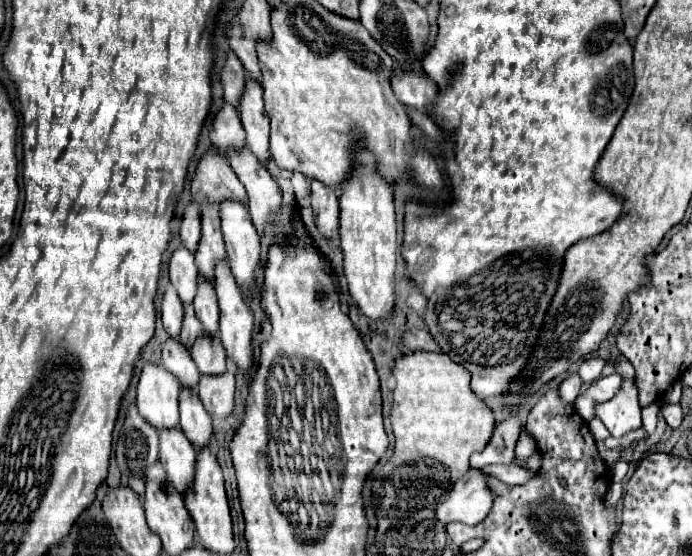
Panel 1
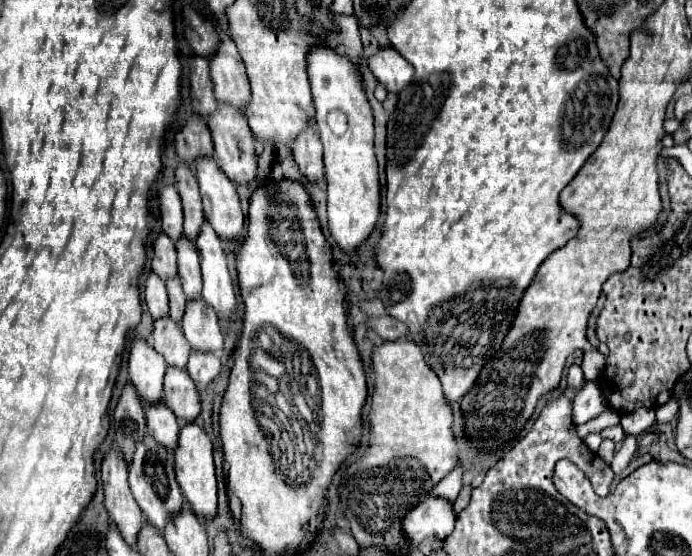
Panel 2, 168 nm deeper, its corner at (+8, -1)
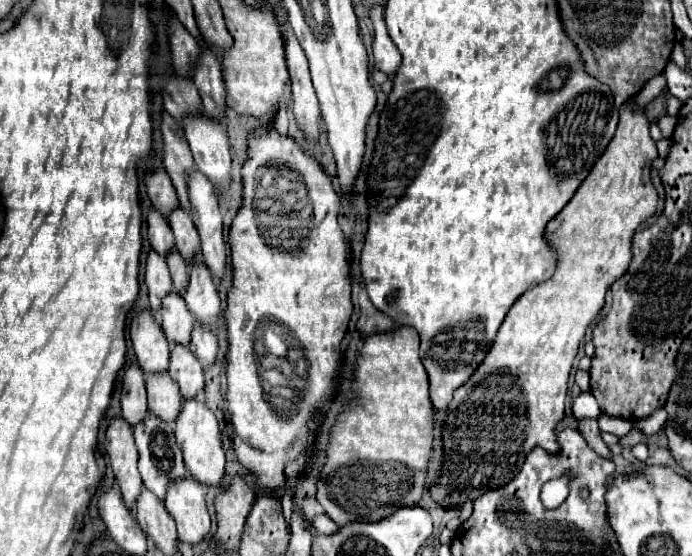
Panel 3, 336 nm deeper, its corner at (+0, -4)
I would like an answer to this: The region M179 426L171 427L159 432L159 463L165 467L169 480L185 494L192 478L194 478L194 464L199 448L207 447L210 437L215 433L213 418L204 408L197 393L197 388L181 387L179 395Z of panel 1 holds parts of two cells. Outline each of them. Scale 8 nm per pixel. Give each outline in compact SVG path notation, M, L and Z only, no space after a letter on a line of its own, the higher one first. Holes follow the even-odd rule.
M180 388L179 420L180 428L197 450L209 445L215 423L200 401L197 388Z
M180 426L159 432L159 463L165 467L169 480L185 494L192 478L197 449L186 438Z

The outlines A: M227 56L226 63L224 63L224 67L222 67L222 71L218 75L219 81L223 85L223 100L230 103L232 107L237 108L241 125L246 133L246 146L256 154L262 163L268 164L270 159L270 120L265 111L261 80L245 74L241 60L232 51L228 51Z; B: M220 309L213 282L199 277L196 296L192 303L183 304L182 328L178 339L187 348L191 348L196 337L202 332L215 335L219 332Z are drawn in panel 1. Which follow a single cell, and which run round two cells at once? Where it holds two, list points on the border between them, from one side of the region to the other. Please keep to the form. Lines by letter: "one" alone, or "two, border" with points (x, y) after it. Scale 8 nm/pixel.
A: two, border (245, 74), (242, 91), (237, 107)
B: two, border (192, 302), (194, 313), (201, 323), (203, 331)

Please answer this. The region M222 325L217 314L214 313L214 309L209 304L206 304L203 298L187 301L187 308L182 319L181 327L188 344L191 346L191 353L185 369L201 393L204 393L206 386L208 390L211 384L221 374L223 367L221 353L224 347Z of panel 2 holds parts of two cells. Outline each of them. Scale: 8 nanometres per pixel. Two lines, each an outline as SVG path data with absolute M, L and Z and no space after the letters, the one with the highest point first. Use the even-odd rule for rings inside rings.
M203 298L187 301L181 327L191 351L221 354L224 347L222 325Z
M191 351L187 367L190 379L201 393L204 388L210 388L211 384L221 374L223 365L221 363L221 354L219 353L203 353Z

